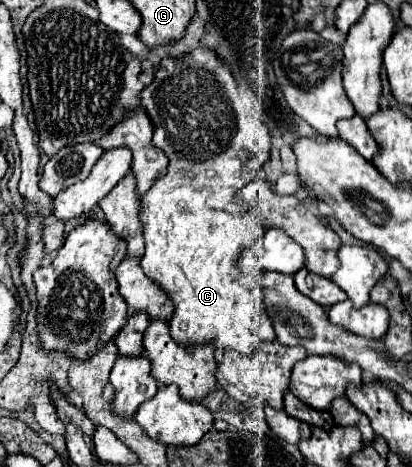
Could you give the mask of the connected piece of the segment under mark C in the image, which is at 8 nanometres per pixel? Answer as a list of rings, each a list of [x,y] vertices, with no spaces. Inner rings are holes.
[[[197,47],[181,57],[163,57],[153,75],[153,83],[141,91],[139,105],[147,111],[153,123],[151,143],[167,153],[169,163],[167,173],[157,177],[149,191],[141,197],[139,207],[145,255],[143,259],[125,255],[117,265],[115,277],[119,293],[131,311],[147,311],[149,317],[161,319],[171,319],[173,315],[171,335],[179,345],[213,341],[217,349],[237,349],[241,355],[253,355],[259,343],[255,333],[255,321],[259,315],[249,283],[241,273],[239,255],[245,249],[251,249],[265,235],[265,227],[261,225],[257,209],[241,201],[237,191],[259,173],[259,155],[267,159],[271,145],[269,129],[257,113],[249,113],[245,109],[231,67],[209,47]]]

